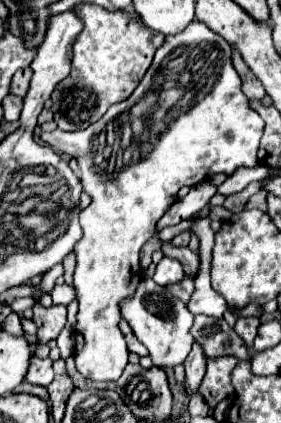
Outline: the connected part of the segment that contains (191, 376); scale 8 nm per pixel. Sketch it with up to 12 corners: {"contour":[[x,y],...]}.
{"contour":[[201,346],[185,360],[185,394],[199,390],[205,376],[207,360]]}

